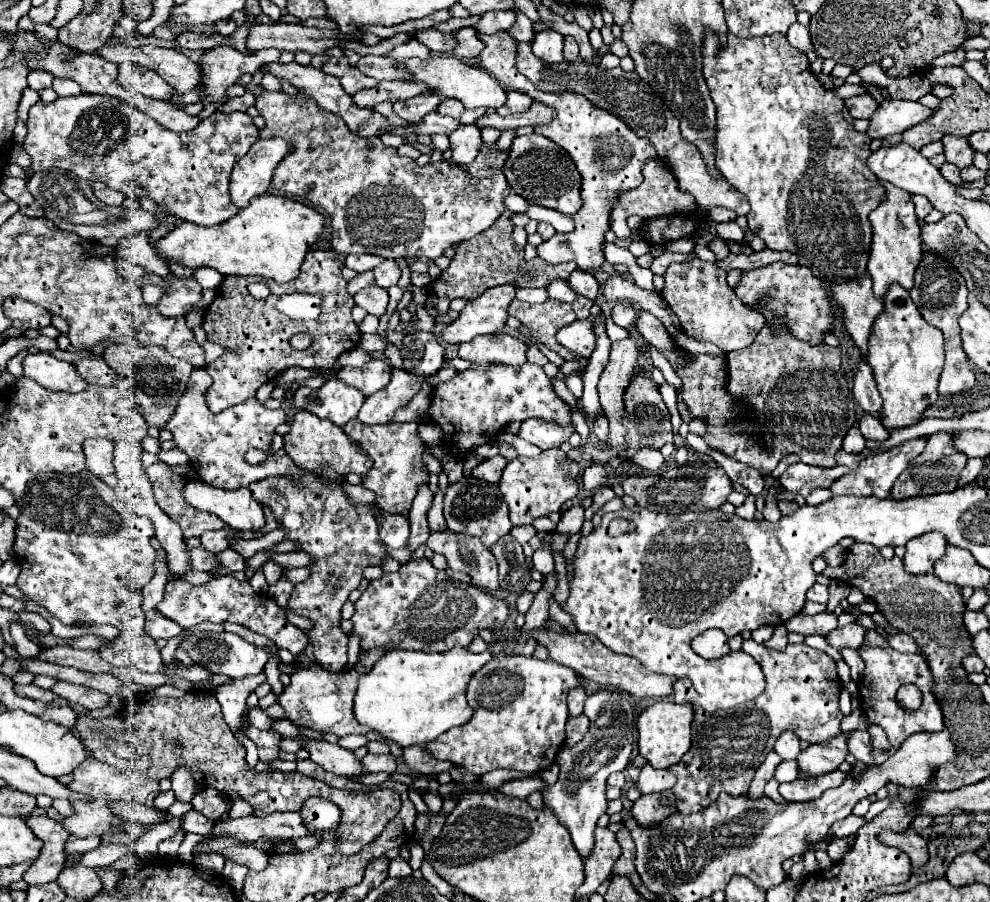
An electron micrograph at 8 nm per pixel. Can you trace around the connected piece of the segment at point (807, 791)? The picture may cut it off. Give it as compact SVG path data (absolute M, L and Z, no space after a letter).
M836 770L830 774L820 774L820 776L810 776L806 780L796 778L790 784L782 784L782 798L786 802L808 802L816 800L826 792L828 788L838 788L846 780L846 774Z

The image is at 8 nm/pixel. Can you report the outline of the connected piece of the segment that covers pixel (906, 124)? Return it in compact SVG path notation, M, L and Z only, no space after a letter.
M884 98L876 116L870 118L866 134L870 138L884 138L892 132L902 132L932 114L930 108L912 100L888 100Z

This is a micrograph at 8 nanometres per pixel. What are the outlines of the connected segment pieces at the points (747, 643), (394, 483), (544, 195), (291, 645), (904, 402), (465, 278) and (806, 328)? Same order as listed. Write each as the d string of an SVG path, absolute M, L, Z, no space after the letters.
M753 639L744 640L741 649L760 664L766 680L766 690L752 702L752 708L746 706L738 712L706 712L698 706L698 694L688 678L674 682L676 702L690 702L694 706L692 748L670 768L678 776L672 792L676 794L680 814L700 812L712 804L720 792L746 794L756 768L784 730L796 732L800 740L808 740L810 744L828 742L842 734L842 712L838 706L840 680L836 662L826 652L806 644L788 644L786 650L772 650Z
M352 420L344 426L344 432L360 444L364 452L368 452L374 460L374 466L370 472L362 478L362 486L376 492L376 504L384 508L390 514L406 512L412 506L412 500L416 496L416 490L420 484L428 482L428 474L422 466L422 452L424 442L416 434L418 424L416 422L404 422L404 424L386 424L386 426L366 426L360 424L360 420Z
M532 132L528 136L514 138L510 154L504 164L504 176L506 176L512 192L520 194L530 204L552 208L566 216L572 216L582 206L580 174L576 172L572 158L558 144L554 144L552 140L548 140L540 134Z
M220 576L220 578L212 578L206 584L194 586L186 580L168 580L166 584L166 592L164 592L164 600L158 604L158 612L168 616L170 620L178 622L184 630L210 620L210 622L224 622L224 620L232 620L238 624L244 624L246 628L264 634L266 638L270 638L278 648L286 648L290 650L294 656L298 656L306 644L308 638L304 634L304 630L296 628L292 622L288 622L284 608L280 608L274 598L266 600L260 594L256 594L252 590L252 586L248 582L240 582L234 576Z
M894 284L884 298L884 312L876 318L872 330L872 348L866 356L884 400L880 422L884 422L886 430L892 432L896 428L918 424L924 410L938 400L936 386L944 364L942 342L942 332L920 316L916 304L910 298L910 292Z
M500 216L492 228L486 232L480 232L480 236L474 236L472 240L464 240L456 248L456 256L450 264L448 270L440 274L436 282L432 282L430 292L440 296L440 298L478 298L484 290L500 284L514 284L514 286L536 286L536 288L546 288L546 284L552 278L562 278L566 280L572 270L576 270L576 264L546 264L540 258L534 258L532 262L524 262L524 250L518 248L512 242L512 222L506 216Z
M774 262L758 270L744 272L740 284L736 285L734 292L736 296L752 306L758 306L758 300L762 294L772 296L772 300L764 306L760 306L760 312L766 316L768 322L778 318L774 326L786 326L792 330L792 334L800 340L808 340L812 344L822 342L822 334L832 328L832 304L830 298L826 296L826 290L822 282L812 276L812 272L806 266L800 264L784 264L784 262Z

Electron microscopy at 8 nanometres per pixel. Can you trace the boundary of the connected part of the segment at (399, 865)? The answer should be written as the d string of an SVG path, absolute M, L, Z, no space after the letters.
M402 858L390 860L390 866L388 866L388 876L390 878L402 878L402 876L410 876L410 874L412 874L412 868L406 860L402 860Z

